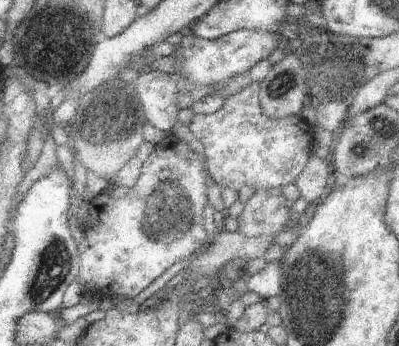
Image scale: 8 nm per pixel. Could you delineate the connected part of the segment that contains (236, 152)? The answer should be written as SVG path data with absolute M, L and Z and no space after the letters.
M253 81L246 89L226 98L220 110L214 114L187 113L185 121L192 131L196 146L204 154L205 166L209 176L224 189L238 192L242 186L250 188L271 189L294 183L296 177L304 170L315 148L314 128L300 116L283 119L269 119L259 103L259 83Z

